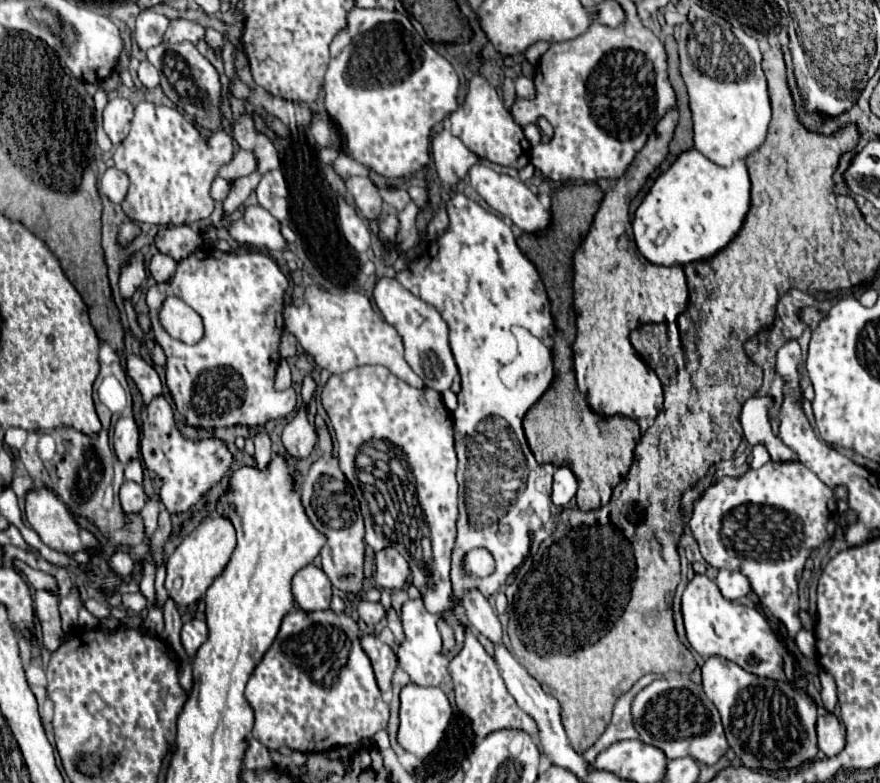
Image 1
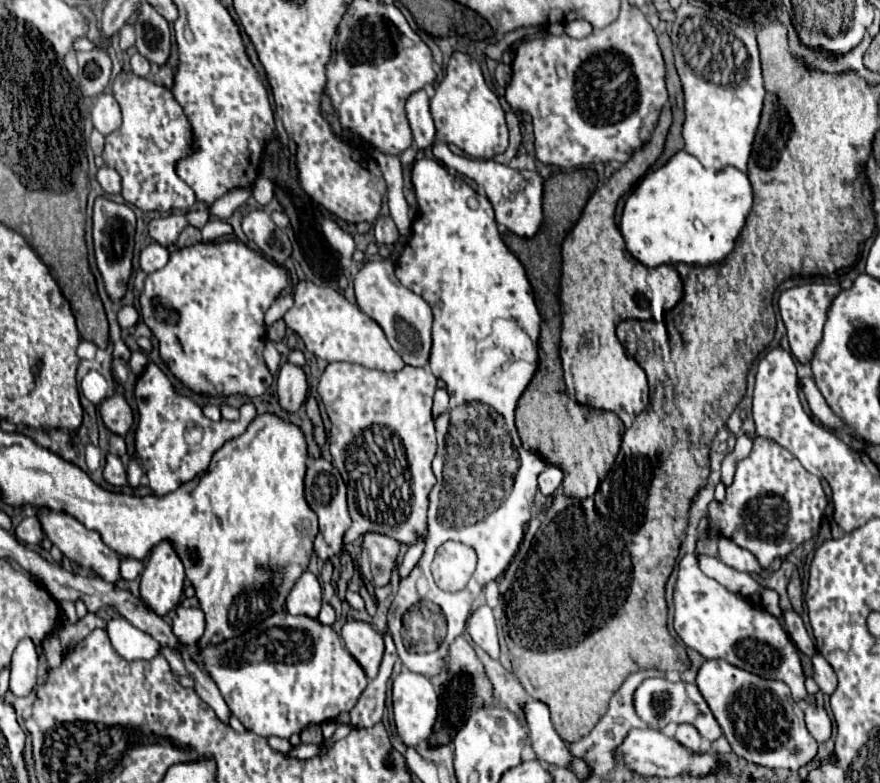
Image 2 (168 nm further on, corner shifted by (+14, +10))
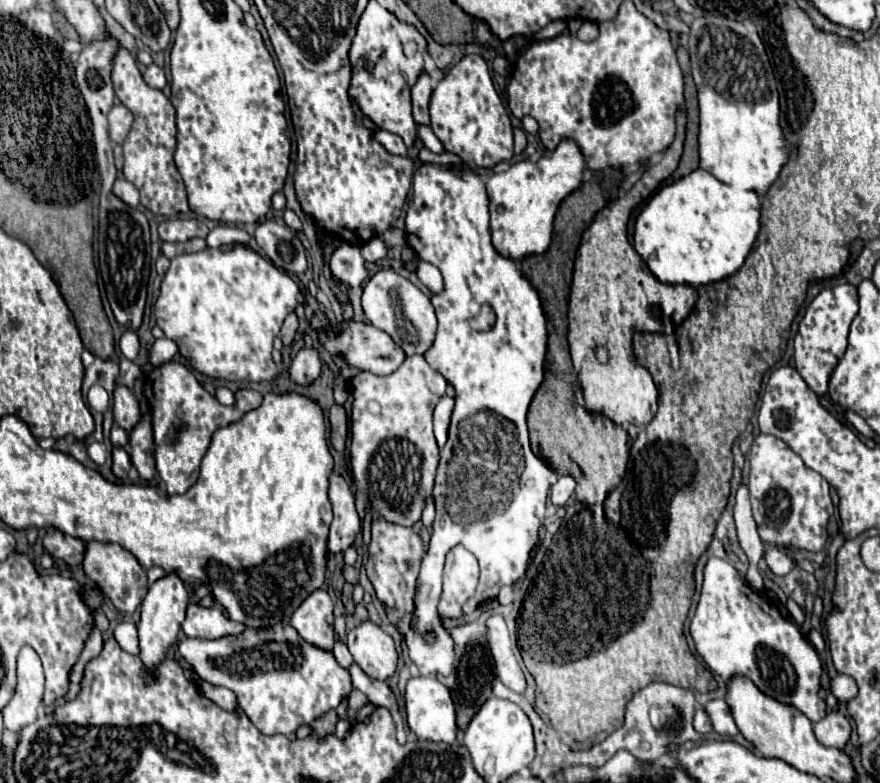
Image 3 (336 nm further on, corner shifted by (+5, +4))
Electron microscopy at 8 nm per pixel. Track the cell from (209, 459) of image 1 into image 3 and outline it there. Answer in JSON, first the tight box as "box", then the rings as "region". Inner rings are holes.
{"box":[146,363,262,495],"region":[[[164,363],[162,367],[154,367],[148,377],[146,377],[146,399],[150,403],[150,413],[152,413],[152,431],[154,431],[154,459],[156,459],[156,471],[160,475],[160,479],[166,485],[166,493],[168,495],[178,495],[178,493],[186,493],[198,479],[200,475],[200,461],[206,455],[208,447],[210,447],[210,439],[214,435],[214,431],[218,431],[218,427],[226,427],[230,423],[236,423],[238,419],[242,419],[242,415],[246,415],[246,411],[252,411],[254,407],[262,405],[262,395],[256,391],[238,391],[236,393],[236,405],[234,407],[224,407],[220,405],[198,381],[196,377],[180,363]]]}

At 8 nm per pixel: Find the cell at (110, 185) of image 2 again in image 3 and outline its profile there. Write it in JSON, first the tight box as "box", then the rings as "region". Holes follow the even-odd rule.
{"box":[114,179,138,207],"region":[[[116,179],[114,181],[114,195],[118,195],[118,199],[122,199],[130,207],[138,205],[138,189],[126,179]]]}

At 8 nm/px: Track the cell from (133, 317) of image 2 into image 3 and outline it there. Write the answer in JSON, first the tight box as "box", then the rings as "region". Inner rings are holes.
{"box":[119,330,140,360],"region":[[[127,330],[120,338],[119,347],[126,358],[133,360],[138,355],[140,340],[132,330]]]}

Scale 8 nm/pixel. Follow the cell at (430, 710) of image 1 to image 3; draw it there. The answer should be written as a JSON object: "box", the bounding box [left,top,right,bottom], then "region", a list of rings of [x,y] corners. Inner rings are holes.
{"box":[406,677,456,743],"region":[[[412,677],[406,683],[406,715],[410,731],[424,741],[434,743],[454,743],[456,741],[456,713],[450,691],[436,677]]]}

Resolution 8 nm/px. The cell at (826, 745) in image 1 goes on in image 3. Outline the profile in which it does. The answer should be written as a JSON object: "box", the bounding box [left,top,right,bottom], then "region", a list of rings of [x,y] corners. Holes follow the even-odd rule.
{"box":[814,711,852,749],"region":[[[830,711],[830,713],[826,713],[826,717],[822,717],[818,723],[814,723],[814,735],[826,747],[842,749],[850,737],[850,731],[852,731],[852,727],[850,727],[848,719],[838,711]]]}

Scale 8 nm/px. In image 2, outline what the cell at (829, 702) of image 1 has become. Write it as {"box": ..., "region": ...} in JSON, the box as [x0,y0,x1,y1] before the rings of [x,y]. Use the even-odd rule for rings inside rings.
{"box":[811,653,837,695],"region":[[[815,653],[811,661],[813,661],[813,671],[815,671],[815,675],[813,675],[815,683],[819,685],[819,689],[825,695],[831,695],[837,689],[837,675],[833,673],[831,665],[819,653]]]}

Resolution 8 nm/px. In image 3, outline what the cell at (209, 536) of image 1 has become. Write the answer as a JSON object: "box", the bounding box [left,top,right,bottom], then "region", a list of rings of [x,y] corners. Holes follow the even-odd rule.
{"box":[138,573,188,667],"region":[[[168,573],[166,577],[154,581],[148,589],[148,595],[142,601],[142,619],[138,623],[138,639],[140,639],[140,659],[146,667],[156,667],[166,659],[166,653],[172,643],[176,643],[180,625],[186,617],[188,591],[178,577],[178,573]]]}

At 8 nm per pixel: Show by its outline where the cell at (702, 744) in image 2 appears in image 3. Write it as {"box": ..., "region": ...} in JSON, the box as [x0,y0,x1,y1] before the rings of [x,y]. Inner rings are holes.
{"box":[694,709,712,735],"region":[[[698,709],[698,711],[696,711],[696,715],[694,715],[694,729],[696,729],[698,733],[702,733],[702,735],[712,731],[712,725],[710,725],[704,709]]]}

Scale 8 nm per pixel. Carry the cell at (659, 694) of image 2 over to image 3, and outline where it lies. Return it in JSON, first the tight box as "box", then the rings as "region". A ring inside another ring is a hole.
{"box":[704,699,738,737],"region":[[[712,699],[704,705],[704,711],[708,713],[710,717],[710,723],[714,727],[714,731],[718,735],[726,735],[726,737],[734,737],[738,733],[736,729],[736,723],[732,719],[732,713],[730,713],[730,707],[726,705],[724,699]]]}

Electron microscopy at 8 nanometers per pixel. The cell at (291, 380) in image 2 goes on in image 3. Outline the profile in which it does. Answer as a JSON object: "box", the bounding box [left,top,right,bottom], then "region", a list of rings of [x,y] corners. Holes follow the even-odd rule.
{"box":[290,349,320,385],"region":[[[302,349],[290,365],[290,381],[310,385],[320,377],[320,357],[314,349]]]}

